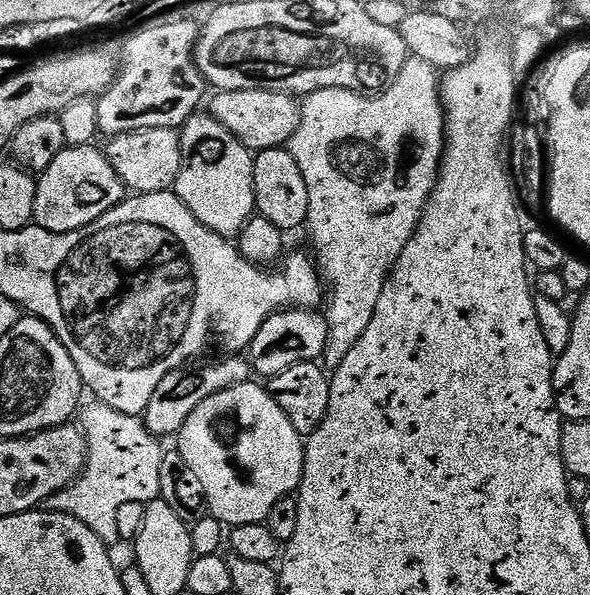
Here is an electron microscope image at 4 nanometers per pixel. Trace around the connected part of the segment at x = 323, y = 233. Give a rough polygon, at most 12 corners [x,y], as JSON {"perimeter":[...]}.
{"perimeter":[[440,73],[305,94],[288,142],[333,371],[368,331],[446,147]]}

